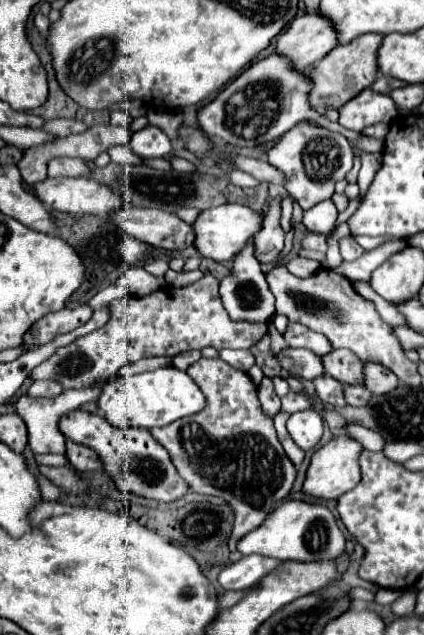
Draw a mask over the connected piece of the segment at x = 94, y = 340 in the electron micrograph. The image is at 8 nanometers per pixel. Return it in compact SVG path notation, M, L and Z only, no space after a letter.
M203 275L187 287L163 287L145 297L123 297L111 303L111 319L101 329L79 337L77 341L57 349L49 359L29 373L31 381L53 379L63 389L85 389L93 383L105 383L117 377L119 369L145 357L175 357L179 353L203 347L215 349L249 349L267 333L267 323L231 321L221 297L219 281Z

